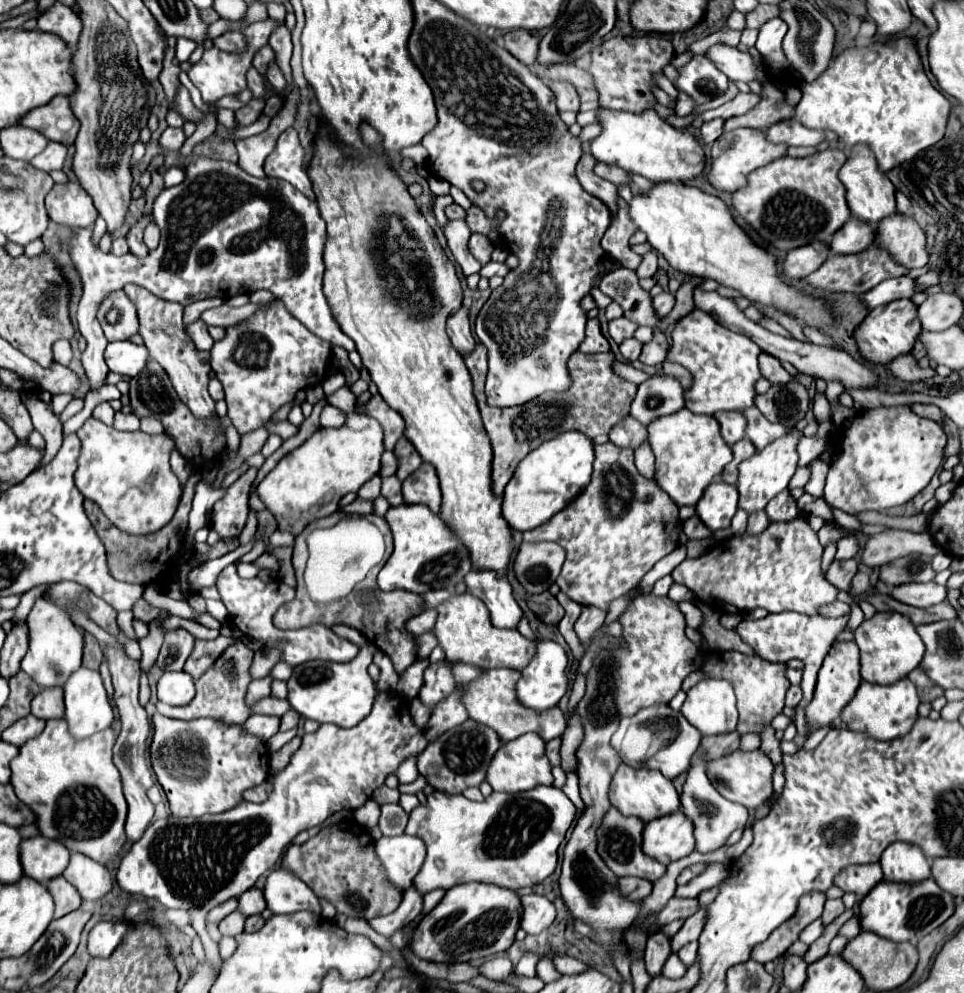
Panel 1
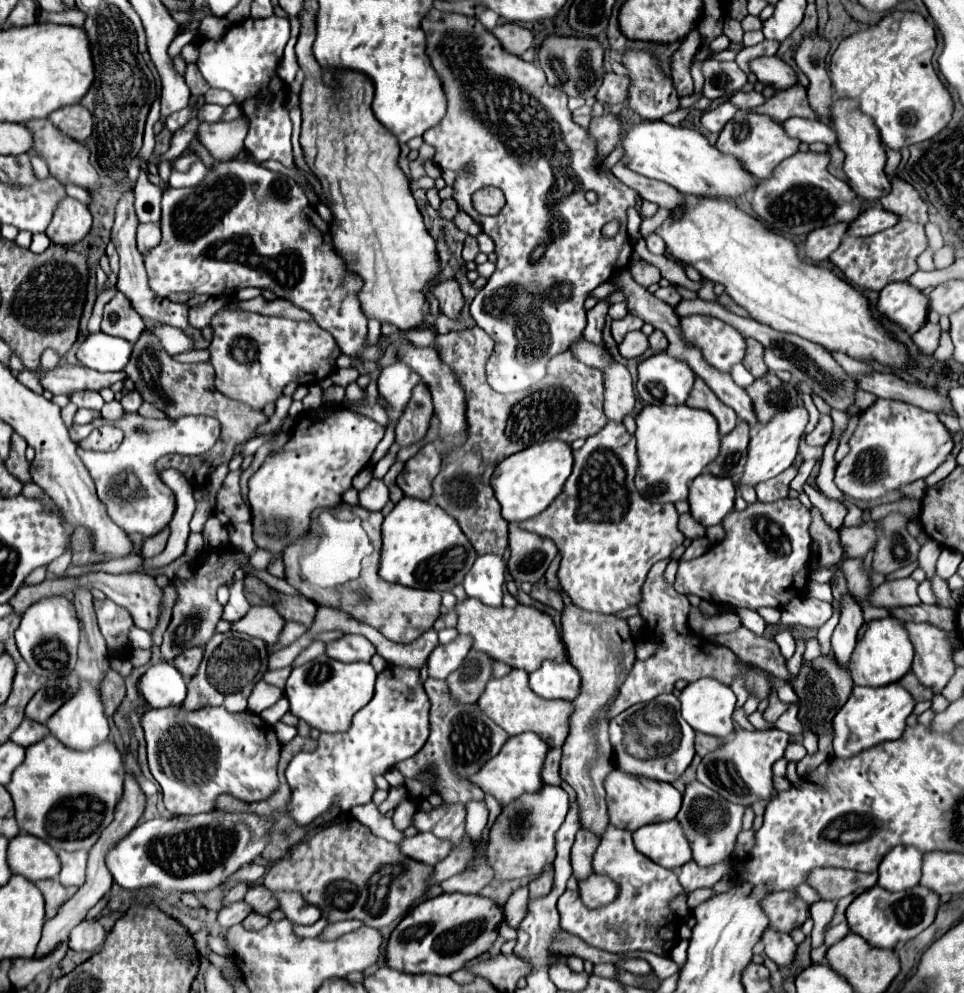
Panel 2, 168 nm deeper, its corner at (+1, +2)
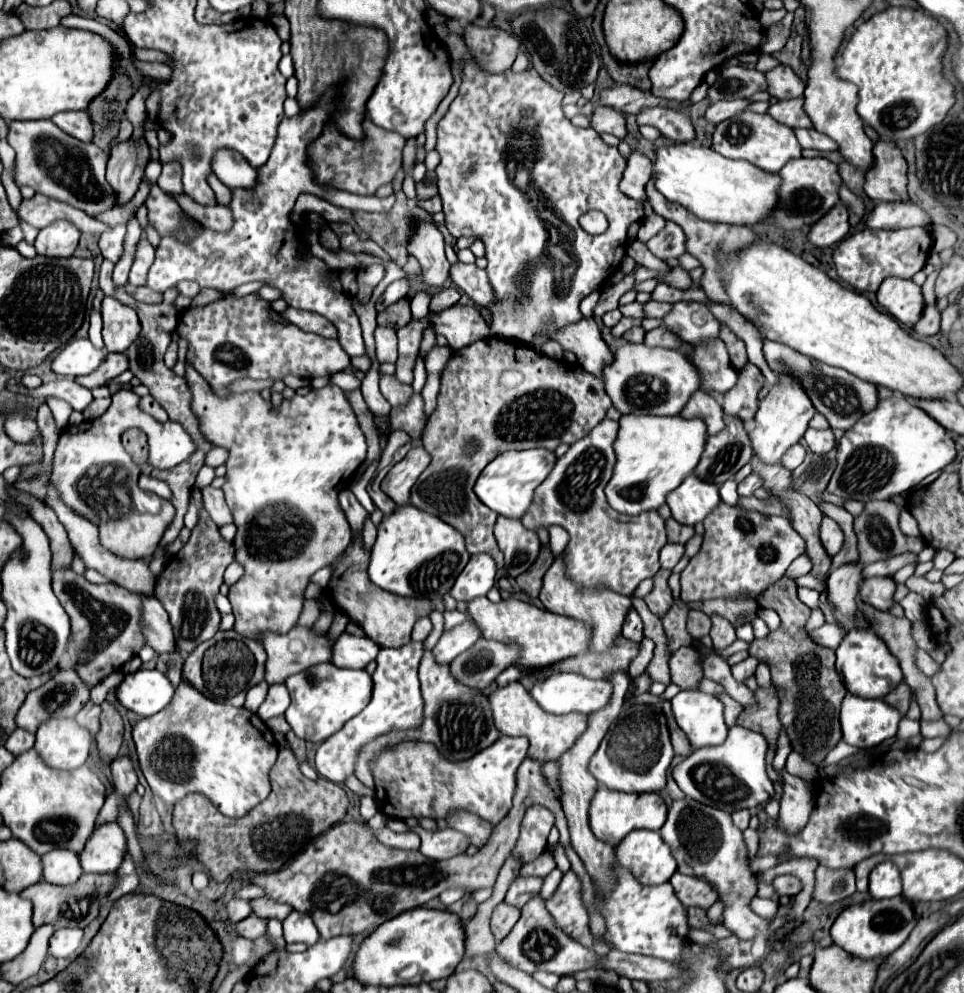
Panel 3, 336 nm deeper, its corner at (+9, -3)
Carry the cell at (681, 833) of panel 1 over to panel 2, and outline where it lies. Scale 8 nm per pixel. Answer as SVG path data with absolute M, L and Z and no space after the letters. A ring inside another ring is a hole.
M676 818L638 828L634 832L634 844L644 856L670 870L692 860L690 844Z

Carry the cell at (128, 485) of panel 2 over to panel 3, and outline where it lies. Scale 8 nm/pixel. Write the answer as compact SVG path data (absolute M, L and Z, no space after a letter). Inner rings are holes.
M120 389L112 395L112 405L102 417L82 421L80 425L68 425L62 431L54 455L52 483L66 507L98 527L100 541L106 549L124 559L150 559L156 553L166 527L172 523L176 509L168 499L138 489L140 467L132 461L120 441L120 435L132 427L146 433L150 449L148 465L156 469L170 469L192 455L192 439L178 423L160 423L152 419L140 409L140 397L134 391Z

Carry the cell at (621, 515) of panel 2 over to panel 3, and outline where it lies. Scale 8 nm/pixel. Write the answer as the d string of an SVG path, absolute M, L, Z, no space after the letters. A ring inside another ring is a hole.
M602 419L584 439L572 443L556 461L552 473L534 493L534 501L524 513L522 523L528 529L562 525L570 533L566 547L566 573L582 587L606 585L622 595L632 595L638 583L654 577L660 569L658 555L666 545L664 519L658 511L646 511L636 517L616 513L604 497L604 487L612 477L616 455L612 443L618 435L618 421Z

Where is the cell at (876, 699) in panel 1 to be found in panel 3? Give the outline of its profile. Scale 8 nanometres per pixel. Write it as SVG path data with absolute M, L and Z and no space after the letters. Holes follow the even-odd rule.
M848 693L840 711L842 739L860 749L876 747L896 735L900 719L902 715L882 699L862 699Z

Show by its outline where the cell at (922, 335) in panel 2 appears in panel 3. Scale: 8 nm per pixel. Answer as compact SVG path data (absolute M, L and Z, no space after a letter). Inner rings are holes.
M936 303L928 305L922 313L922 317L918 319L918 323L914 325L916 333L922 335L922 337L928 337L928 335L936 335L940 331L940 311L936 307Z

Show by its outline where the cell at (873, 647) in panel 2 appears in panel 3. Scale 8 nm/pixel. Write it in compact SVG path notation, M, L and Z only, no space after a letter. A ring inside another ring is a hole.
M850 629L848 635L842 639L842 643L836 649L836 669L844 683L844 687L852 695L860 695L864 699L880 699L888 691L892 691L902 681L902 669L896 661L896 657L888 651L884 641L874 633L866 629Z

